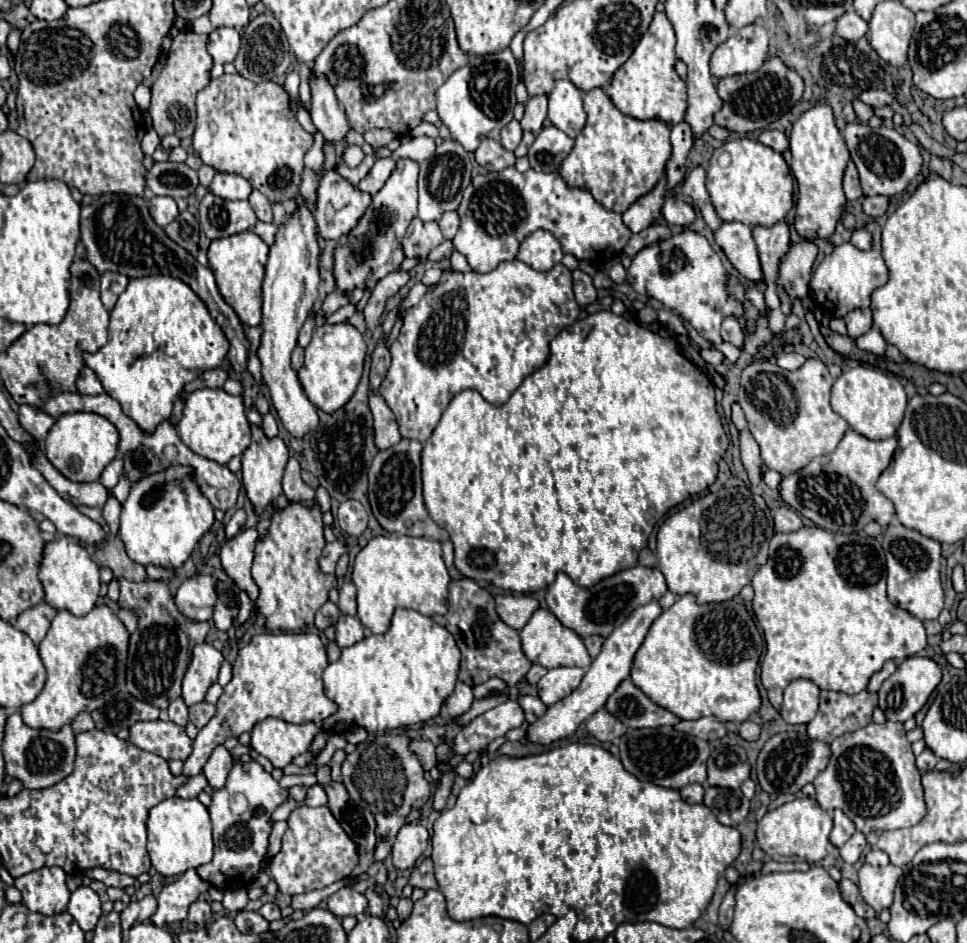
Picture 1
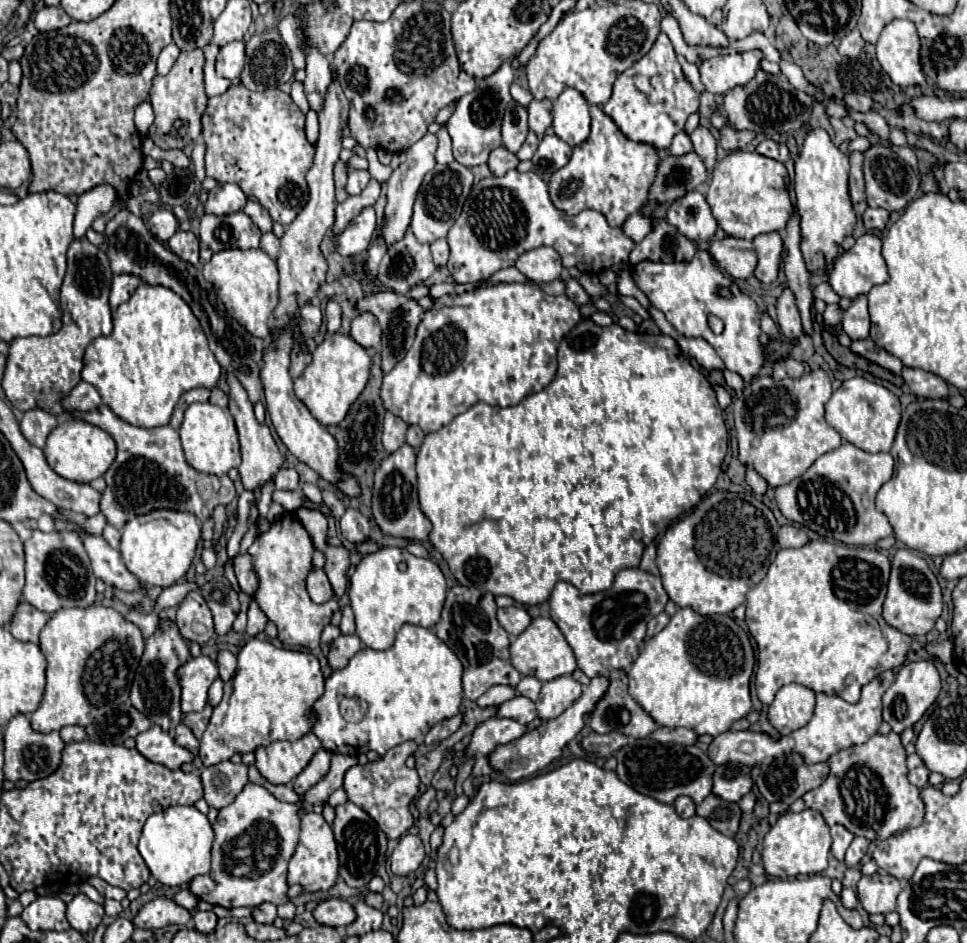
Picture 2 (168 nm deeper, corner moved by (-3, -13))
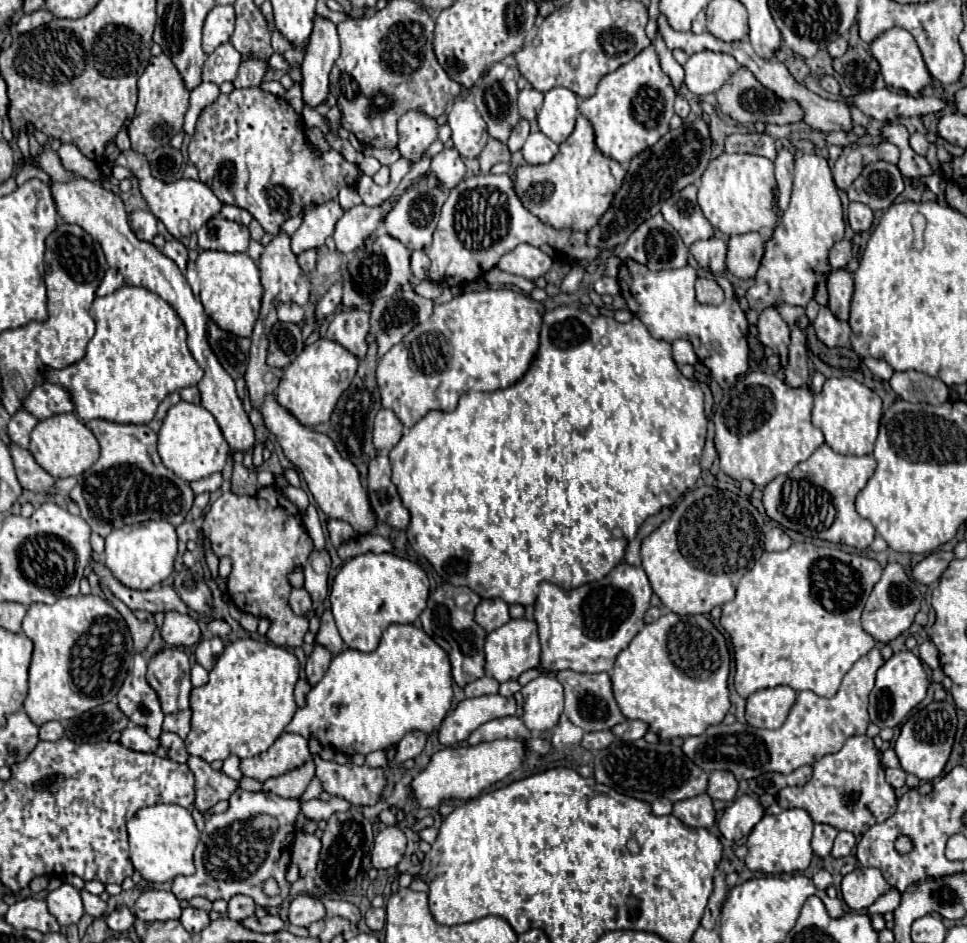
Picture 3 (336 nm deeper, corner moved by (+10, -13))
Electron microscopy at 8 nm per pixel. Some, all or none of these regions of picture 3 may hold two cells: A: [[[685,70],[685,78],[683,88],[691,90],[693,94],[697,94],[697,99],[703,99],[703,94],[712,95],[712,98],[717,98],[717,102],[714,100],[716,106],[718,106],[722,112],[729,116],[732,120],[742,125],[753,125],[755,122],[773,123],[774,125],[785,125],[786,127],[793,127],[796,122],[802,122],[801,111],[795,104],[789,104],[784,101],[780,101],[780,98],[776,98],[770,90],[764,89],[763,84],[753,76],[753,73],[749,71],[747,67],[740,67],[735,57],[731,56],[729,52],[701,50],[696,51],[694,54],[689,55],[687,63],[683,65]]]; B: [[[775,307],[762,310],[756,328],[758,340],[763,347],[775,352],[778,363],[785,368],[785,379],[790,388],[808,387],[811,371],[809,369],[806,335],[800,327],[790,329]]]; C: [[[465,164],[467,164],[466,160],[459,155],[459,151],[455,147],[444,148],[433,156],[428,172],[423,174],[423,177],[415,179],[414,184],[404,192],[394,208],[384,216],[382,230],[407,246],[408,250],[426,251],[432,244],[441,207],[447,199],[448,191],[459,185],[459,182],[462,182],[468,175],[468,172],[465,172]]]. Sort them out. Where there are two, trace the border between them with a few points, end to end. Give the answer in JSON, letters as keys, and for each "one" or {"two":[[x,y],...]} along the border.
{"A":{"two":[[740,67],[726,81],[711,94]]},"B":{"two":[[790,329],[788,348],[786,367]]},"C":{"two":[[423,177],[430,176],[447,191]]}}

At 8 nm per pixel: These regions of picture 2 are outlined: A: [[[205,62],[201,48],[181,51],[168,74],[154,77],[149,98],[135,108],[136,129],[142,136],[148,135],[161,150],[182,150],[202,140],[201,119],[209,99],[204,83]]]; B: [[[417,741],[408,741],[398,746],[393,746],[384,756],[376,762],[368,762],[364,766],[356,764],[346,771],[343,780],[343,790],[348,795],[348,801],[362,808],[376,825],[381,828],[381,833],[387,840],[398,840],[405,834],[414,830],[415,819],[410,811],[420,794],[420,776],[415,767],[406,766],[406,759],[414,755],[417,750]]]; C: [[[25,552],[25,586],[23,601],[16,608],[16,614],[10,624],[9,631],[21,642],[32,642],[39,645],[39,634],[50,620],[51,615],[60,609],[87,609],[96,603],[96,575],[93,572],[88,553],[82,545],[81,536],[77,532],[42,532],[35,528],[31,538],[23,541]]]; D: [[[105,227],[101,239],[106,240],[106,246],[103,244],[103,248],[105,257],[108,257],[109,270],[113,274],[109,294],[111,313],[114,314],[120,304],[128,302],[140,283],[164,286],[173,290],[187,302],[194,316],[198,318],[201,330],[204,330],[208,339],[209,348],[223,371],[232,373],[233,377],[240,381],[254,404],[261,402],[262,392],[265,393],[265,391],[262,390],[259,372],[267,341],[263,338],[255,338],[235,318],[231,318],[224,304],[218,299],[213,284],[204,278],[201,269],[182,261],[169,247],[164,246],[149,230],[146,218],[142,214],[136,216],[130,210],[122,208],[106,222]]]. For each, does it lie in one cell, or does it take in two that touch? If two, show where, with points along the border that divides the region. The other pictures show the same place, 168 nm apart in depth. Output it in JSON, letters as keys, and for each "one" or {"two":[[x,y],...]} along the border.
{"A":{"two":[[149,99],[154,116],[147,129],[147,134]]},"B":"one","C":{"two":[[23,601],[27,600],[38,609],[50,615]]},"D":{"two":[[113,275],[128,273],[136,276],[141,282]]}}

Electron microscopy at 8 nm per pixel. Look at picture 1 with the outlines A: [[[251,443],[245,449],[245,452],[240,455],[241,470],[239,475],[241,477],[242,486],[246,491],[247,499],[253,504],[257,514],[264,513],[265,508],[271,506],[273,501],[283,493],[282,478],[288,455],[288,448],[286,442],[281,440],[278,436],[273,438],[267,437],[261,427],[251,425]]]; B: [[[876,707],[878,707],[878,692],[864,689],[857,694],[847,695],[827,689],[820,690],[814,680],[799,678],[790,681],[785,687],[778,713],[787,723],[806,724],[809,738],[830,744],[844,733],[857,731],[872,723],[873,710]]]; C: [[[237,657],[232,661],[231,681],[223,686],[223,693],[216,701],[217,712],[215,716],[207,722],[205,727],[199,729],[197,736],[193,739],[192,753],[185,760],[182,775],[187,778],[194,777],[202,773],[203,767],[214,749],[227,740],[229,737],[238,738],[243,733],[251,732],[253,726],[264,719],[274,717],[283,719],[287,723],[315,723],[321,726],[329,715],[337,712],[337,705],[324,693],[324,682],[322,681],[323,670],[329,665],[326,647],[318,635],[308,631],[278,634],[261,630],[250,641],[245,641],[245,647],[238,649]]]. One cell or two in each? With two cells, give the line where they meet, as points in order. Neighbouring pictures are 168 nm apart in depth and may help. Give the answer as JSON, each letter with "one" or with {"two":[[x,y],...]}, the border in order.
{"A":"one","B":{"two":[[820,690],[817,710],[806,724]]},"C":"one"}

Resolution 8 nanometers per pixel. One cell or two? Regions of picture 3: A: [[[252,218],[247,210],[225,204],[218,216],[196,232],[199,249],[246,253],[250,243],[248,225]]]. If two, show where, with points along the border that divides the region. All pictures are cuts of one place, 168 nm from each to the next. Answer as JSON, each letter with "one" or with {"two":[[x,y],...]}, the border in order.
{"A":{"two":[[218,215],[233,221],[247,226]]}}

